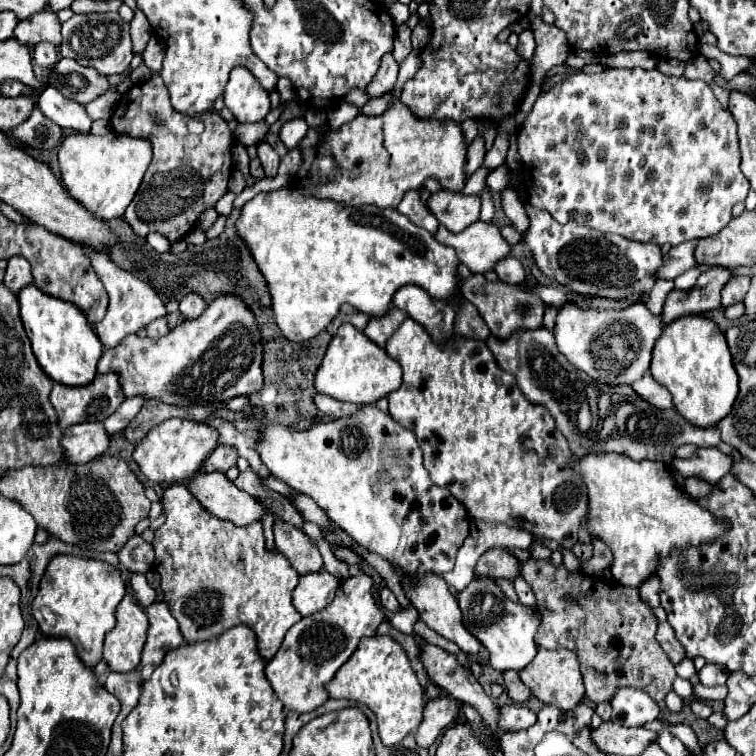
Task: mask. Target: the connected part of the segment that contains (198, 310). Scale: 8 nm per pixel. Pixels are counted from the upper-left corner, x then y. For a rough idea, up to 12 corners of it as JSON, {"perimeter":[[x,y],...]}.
{"perimeter":[[187,293],[179,301],[185,319],[195,319],[207,303],[199,293]]}

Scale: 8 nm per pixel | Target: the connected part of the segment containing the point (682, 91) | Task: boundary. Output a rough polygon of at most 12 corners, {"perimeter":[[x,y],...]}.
{"perimeter":[[577,73],[517,131],[529,205],[641,243],[749,181],[709,83]]}

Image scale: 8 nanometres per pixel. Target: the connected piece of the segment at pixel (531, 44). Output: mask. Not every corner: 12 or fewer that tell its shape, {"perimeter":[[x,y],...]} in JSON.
{"perimeter":[[529,29],[519,33],[517,53],[531,59],[535,39]]}

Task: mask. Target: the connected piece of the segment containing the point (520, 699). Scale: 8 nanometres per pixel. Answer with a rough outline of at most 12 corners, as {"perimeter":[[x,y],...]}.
{"perimeter":[[503,673],[505,689],[513,703],[527,703],[531,689],[519,673]]}

